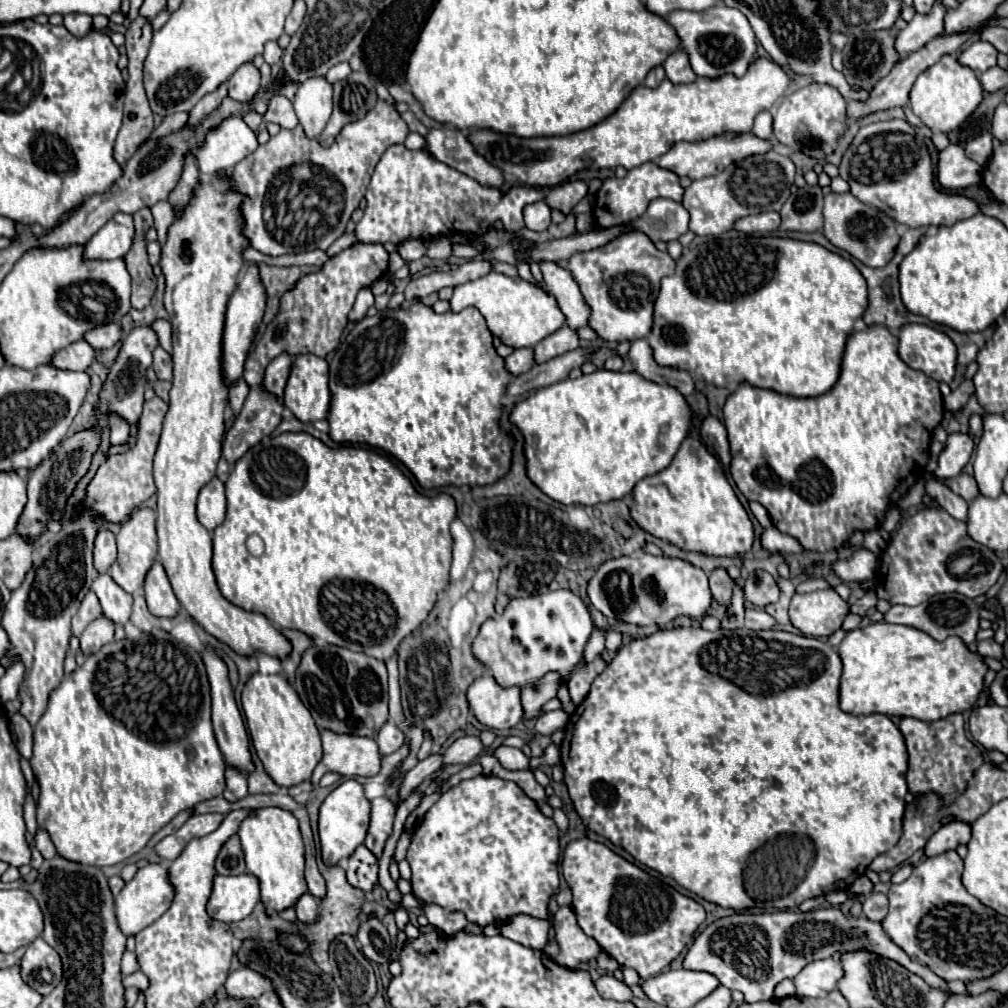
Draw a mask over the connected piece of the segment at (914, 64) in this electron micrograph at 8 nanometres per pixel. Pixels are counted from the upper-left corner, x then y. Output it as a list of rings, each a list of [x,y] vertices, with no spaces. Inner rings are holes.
[[[990,18],[988,20],[982,20],[976,28],[972,28],[972,30],[966,30],[966,32],[962,32],[962,34],[942,34],[942,36],[936,36],[934,40],[930,40],[926,46],[922,46],[920,50],[916,50],[916,52],[912,52],[912,54],[908,54],[908,56],[904,56],[892,70],[890,70],[890,74],[886,76],[886,78],[882,78],[876,86],[874,86],[874,90],[870,92],[870,100],[866,102],[866,104],[862,104],[862,102],[848,102],[848,116],[850,118],[862,118],[862,116],[866,116],[866,114],[870,114],[870,112],[880,112],[880,110],[888,110],[888,108],[896,108],[896,106],[908,106],[908,94],[910,94],[910,88],[912,88],[912,84],[914,84],[914,80],[916,80],[916,76],[920,74],[920,72],[924,72],[926,68],[930,68],[934,62],[938,62],[942,56],[954,56],[956,54],[956,50],[972,36],[972,34],[980,34],[986,26],[988,26],[988,22],[990,22]]]

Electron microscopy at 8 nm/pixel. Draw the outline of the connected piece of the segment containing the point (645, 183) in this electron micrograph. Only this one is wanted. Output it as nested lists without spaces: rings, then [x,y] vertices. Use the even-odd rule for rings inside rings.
[[[646,162],[638,168],[632,168],[624,178],[608,178],[604,180],[602,188],[596,194],[596,204],[594,204],[594,218],[596,224],[602,228],[610,228],[610,226],[618,226],[618,224],[626,224],[634,218],[640,218],[646,208],[648,202],[654,198],[670,198],[674,202],[682,202],[682,186],[678,182],[678,176],[670,170],[662,170],[658,168],[654,162]]]

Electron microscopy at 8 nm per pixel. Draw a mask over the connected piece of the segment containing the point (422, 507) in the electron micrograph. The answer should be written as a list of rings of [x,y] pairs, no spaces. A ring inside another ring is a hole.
[[[286,432],[274,438],[264,438],[260,444],[252,446],[246,456],[242,456],[234,470],[230,472],[230,478],[226,482],[226,498],[228,498],[228,512],[226,520],[214,530],[214,558],[212,568],[218,580],[218,588],[224,594],[226,600],[232,604],[264,614],[268,620],[278,624],[280,628],[300,630],[312,638],[320,638],[328,644],[342,646],[354,652],[364,652],[378,660],[388,660],[400,646],[400,642],[412,634],[420,624],[426,620],[430,610],[436,604],[438,592],[442,592],[450,582],[450,564],[452,564],[452,536],[450,536],[450,524],[456,518],[456,502],[450,494],[438,494],[434,498],[428,498],[412,486],[412,482],[402,474],[398,466],[394,466],[388,458],[364,450],[364,448],[328,448],[318,438],[306,434],[306,432]],[[250,534],[258,534],[266,550],[262,556],[254,558],[246,550],[246,538]]]

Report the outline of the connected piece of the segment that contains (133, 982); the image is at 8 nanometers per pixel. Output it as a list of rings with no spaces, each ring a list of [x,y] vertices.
[[[136,972],[136,974],[132,974],[132,976],[124,976],[122,982],[124,982],[126,988],[128,988],[128,986],[136,986],[136,988],[140,988],[140,990],[146,990],[146,986],[150,986],[148,978],[146,978],[142,972]]]

